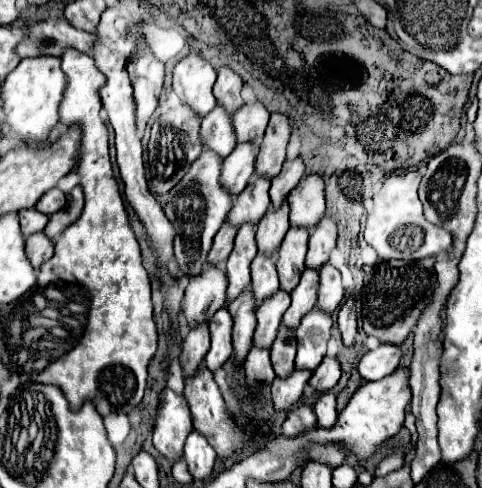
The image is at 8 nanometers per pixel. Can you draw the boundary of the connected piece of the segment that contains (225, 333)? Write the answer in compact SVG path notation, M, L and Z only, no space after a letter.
M220 308L210 318L210 338L212 346L204 356L204 366L214 372L232 356L232 316L226 308Z

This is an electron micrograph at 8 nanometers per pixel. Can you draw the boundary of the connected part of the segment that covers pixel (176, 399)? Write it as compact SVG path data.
M166 388L154 424L156 450L170 462L180 460L184 440L192 430L194 430L192 414L188 412L188 404L184 404L184 396L178 396L170 388Z

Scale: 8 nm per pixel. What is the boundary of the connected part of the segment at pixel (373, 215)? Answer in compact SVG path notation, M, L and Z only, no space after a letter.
M420 172L398 176L392 174L384 182L382 190L374 196L374 210L368 214L364 238L382 260L420 260L426 256L438 256L452 246L452 236L446 230L430 224L422 214L422 202L418 198L420 178Z

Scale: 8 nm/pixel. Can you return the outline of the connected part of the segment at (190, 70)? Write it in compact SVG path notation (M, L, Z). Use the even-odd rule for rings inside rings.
M190 54L174 68L174 92L188 104L200 118L204 118L216 106L212 86L216 82L214 68L200 56Z

